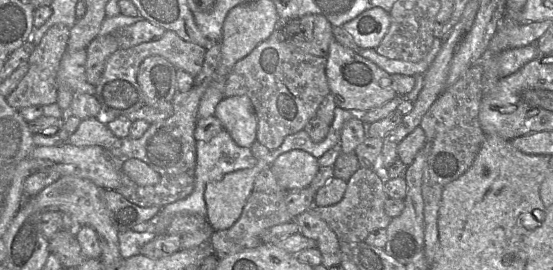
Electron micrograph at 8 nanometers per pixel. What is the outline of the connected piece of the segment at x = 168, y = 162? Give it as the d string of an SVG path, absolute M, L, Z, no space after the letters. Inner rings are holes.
M220 42L213 43L206 51L202 69L194 77L192 87L185 92L178 91L172 99L173 114L169 118L150 124L146 132L138 139L130 137L117 138L106 148L107 154L120 178L120 185L116 191L130 202L140 207L158 206L163 208L165 205L185 199L193 192L195 186L197 142L194 138L194 130L198 120L198 108L203 94L215 80L215 73L220 59ZM133 158L143 161L159 173L159 183L151 186L136 184L124 172L124 163Z

